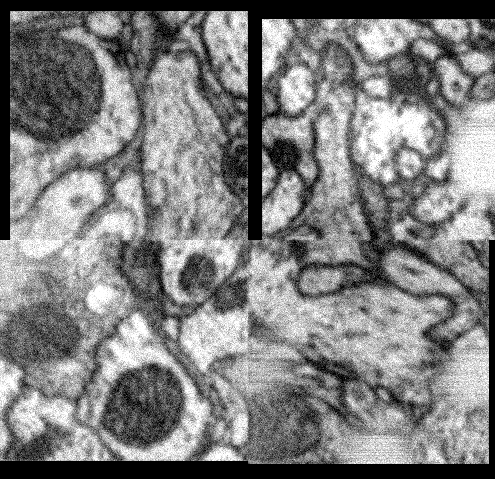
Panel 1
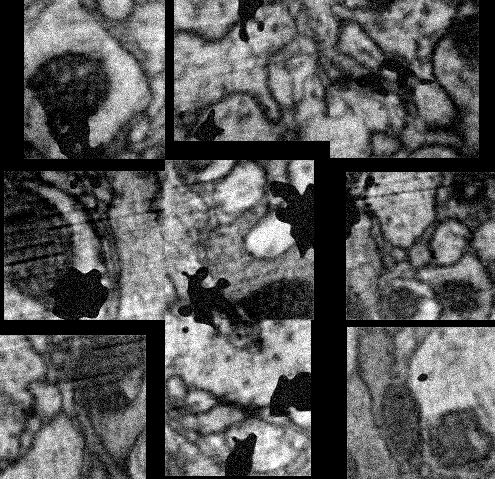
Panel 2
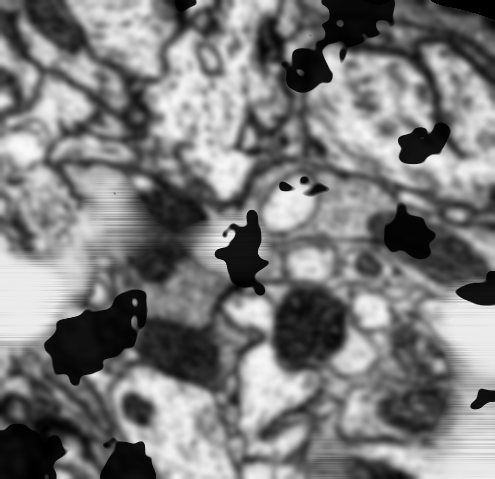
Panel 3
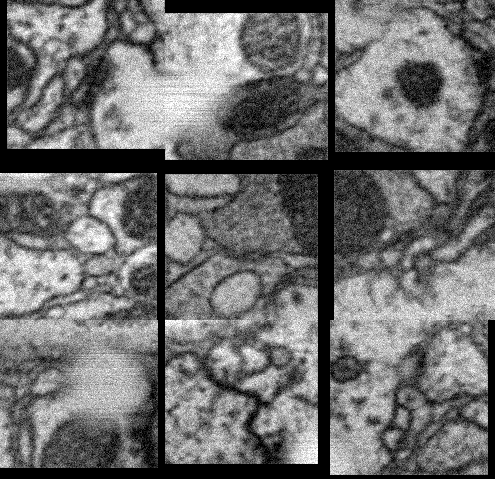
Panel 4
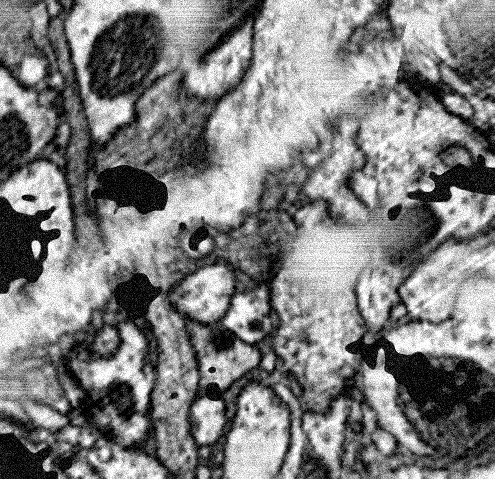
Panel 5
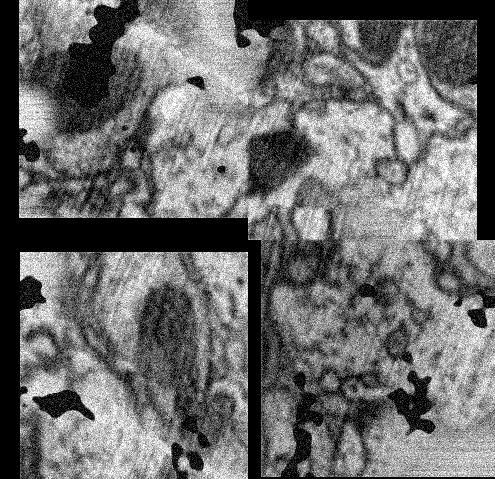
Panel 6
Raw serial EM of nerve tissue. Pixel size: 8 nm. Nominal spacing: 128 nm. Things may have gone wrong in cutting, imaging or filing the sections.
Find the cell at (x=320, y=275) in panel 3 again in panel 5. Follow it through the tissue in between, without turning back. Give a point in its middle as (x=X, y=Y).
(x=204, y=294)

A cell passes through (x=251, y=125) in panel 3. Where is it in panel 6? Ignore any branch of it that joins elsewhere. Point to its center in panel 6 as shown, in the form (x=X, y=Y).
(x=449, y=281)

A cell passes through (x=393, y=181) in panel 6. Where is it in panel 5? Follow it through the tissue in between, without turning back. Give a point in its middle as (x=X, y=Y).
(x=105, y=340)

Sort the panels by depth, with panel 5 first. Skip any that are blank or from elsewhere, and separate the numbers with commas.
5, 1, 2, 4, 6, 3

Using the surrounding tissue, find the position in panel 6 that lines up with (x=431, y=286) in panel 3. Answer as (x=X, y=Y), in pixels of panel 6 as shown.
(x=208, y=320)

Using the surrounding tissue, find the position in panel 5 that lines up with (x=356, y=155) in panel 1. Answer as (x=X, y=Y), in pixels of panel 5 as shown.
(x=144, y=338)

